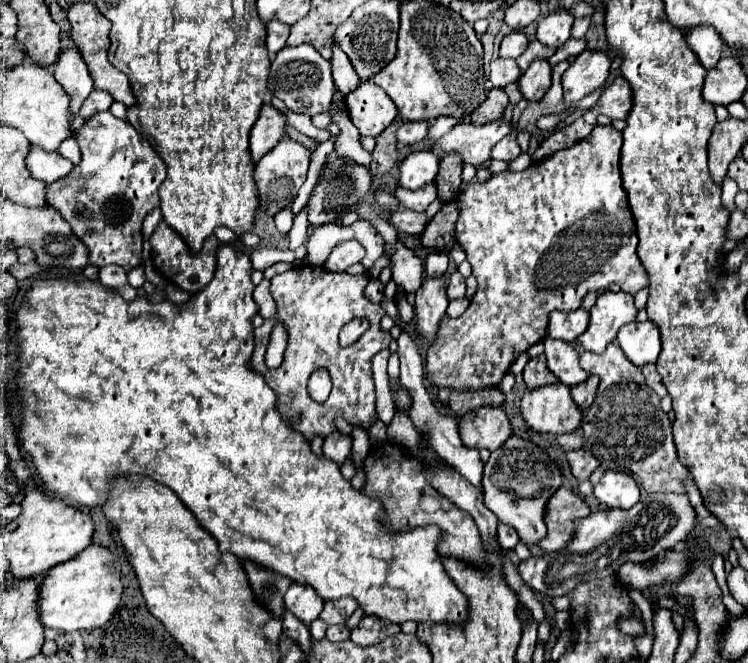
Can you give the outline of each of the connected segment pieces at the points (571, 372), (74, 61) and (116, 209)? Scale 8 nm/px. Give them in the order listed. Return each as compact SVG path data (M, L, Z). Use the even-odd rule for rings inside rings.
M544 338L544 354L548 360L548 368L556 378L566 384L566 386L576 386L588 378L588 372L584 372L578 364L578 352L562 342L562 340L552 340Z
M66 48L56 64L54 70L56 80L70 96L70 118L74 118L86 100L86 96L92 92L92 78L88 74L88 68L76 48Z
M98 112L88 118L86 124L78 130L76 142L82 152L82 160L72 172L50 186L46 186L46 202L60 210L64 220L72 226L74 234L88 246L88 264L108 266L118 264L126 272L142 264L142 222L144 216L160 206L158 188L166 178L166 164L152 144L142 138L126 120L112 116L110 112Z

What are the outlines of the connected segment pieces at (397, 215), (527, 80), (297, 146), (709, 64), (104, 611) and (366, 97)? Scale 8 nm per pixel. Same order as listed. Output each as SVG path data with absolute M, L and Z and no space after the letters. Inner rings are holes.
M396 208L394 212L388 214L388 222L406 234L420 234L428 220L426 220L426 214L420 214L408 208Z
M536 60L530 64L530 68L520 76L518 88L522 92L522 98L526 102L538 102L550 88L550 74L552 68L546 60Z
M284 136L274 148L272 152L268 152L266 156L260 158L260 162L256 164L256 184L258 184L258 192L260 192L260 204L268 210L270 216L274 216L276 212L288 208L294 198L298 196L300 186L306 180L306 172L310 166L310 148L302 146L300 142L292 140L290 136Z
M704 24L704 28L692 28L688 32L688 46L696 52L702 66L710 70L720 60L724 44L720 44L720 36L716 36L716 30Z
M90 544L80 556L58 564L48 572L40 584L38 592L38 612L44 628L56 628L62 632L82 630L82 628L100 628L112 616L122 598L120 566L114 556L98 546Z
M362 80L360 88L346 96L344 100L352 124L360 130L362 136L376 138L390 122L398 116L396 104L372 82Z

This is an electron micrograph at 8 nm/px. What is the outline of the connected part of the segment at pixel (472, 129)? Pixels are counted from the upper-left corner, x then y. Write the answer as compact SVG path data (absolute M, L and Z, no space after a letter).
M502 118L486 126L472 126L466 122L456 124L434 144L434 152L442 158L444 154L460 154L464 164L488 166L492 146L510 132L510 124Z

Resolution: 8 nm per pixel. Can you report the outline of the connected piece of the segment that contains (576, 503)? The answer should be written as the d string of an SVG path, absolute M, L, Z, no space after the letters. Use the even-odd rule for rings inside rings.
M564 486L558 488L546 504L544 522L548 526L548 534L544 540L540 540L538 548L546 552L556 552L564 548L570 542L568 538L574 534L574 520L586 518L588 514L590 508L578 494L566 490Z

